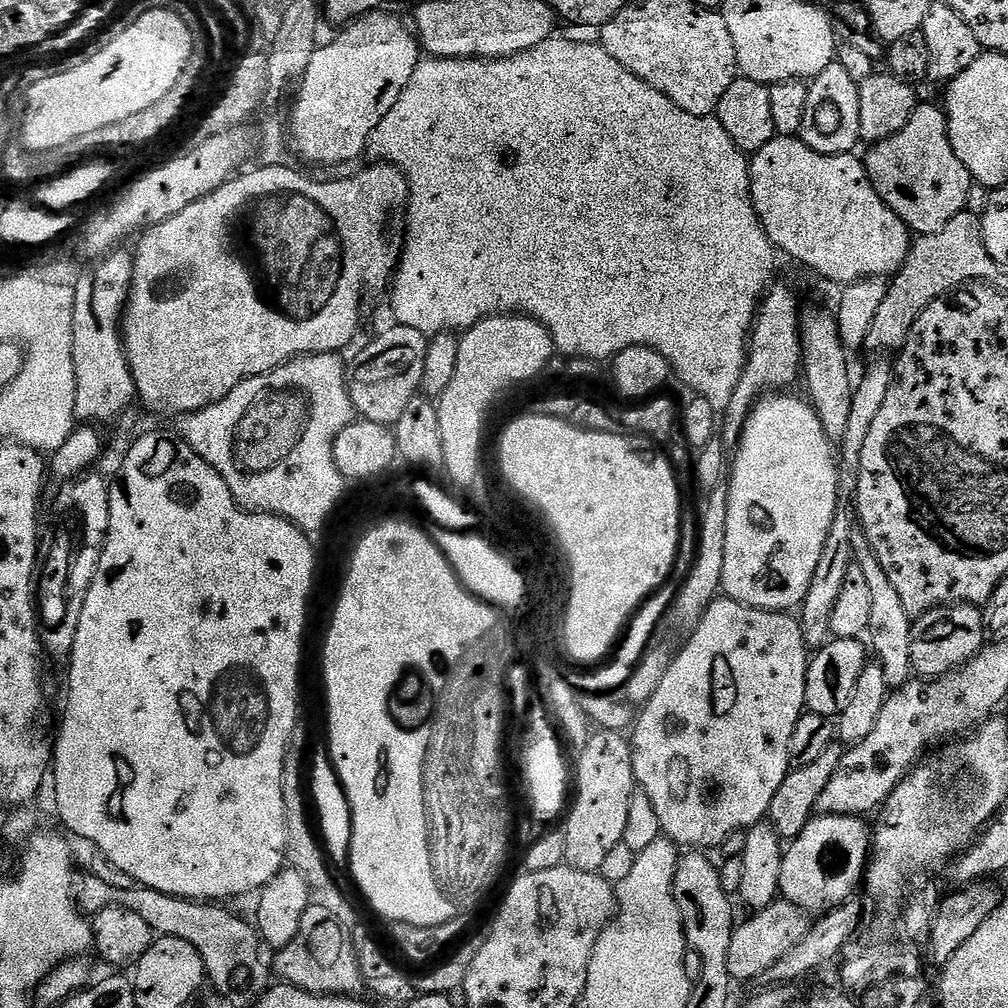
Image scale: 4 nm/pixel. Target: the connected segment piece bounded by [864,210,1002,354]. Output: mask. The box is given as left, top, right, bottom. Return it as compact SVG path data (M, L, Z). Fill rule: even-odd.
M965 210L959 212L954 218L950 218L950 222L946 222L946 226L938 234L921 236L913 243L908 250L906 262L891 281L892 289L889 292L887 290L881 298L881 306L874 315L869 336L864 344L867 351L876 352L872 354L890 354L886 352L892 351L895 353L904 347L916 324L916 319L920 317L922 310L926 310L926 306L930 306L930 302L934 302L940 296L947 296L949 292L967 285L969 282L996 282L996 279L1002 276L1002 269L994 262L994 258L990 258L990 254L986 250L980 222L981 217L977 213L975 216L972 210Z

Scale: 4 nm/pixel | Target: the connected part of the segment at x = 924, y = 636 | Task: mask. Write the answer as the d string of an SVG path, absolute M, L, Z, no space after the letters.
M946 604L943 608L931 608L915 617L912 625L910 658L912 670L920 678L939 678L964 667L986 643L986 616L975 604Z

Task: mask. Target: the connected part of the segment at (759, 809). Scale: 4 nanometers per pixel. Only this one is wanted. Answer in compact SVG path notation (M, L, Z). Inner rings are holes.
M717 598L700 619L699 624L691 629L692 637L684 644L684 649L677 651L672 658L672 665L666 670L658 690L654 690L654 698L647 700L639 709L630 732L632 745L632 769L636 775L639 791L654 802L654 810L658 813L660 831L669 840L684 850L719 849L725 840L729 840L735 832L744 832L761 823L768 815L770 802L774 802L774 794L778 794L778 786L790 771L790 738L794 738L794 726L798 726L800 717L806 711L806 674L810 649L804 641L804 632L795 615L786 612L767 612L740 604L736 600Z

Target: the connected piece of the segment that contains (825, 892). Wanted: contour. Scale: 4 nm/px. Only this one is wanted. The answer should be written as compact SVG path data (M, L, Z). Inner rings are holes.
M823 814L813 815L812 821L802 830L802 834L798 834L795 840L791 841L785 847L784 857L782 858L782 874L780 875L780 896L783 899L788 900L794 906L798 906L804 912L809 914L825 914L832 909L838 907L840 904L847 902L848 899L855 897L858 890L856 887L861 887L862 881L866 876L866 869L870 859L870 853L872 850L872 833L869 825L864 825L865 821L858 816L825 816Z

